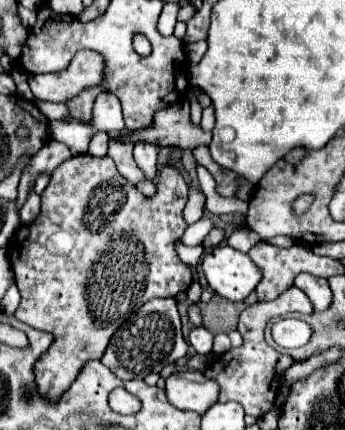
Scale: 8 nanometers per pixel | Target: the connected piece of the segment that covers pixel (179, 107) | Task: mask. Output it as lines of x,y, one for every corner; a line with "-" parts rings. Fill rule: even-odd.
181,99
161,111
155,113
153,127
145,131
135,131
131,135
123,135
123,141
157,141
161,147
181,147
192,150
199,145
208,146
212,140
212,132
201,129
201,125
193,125
189,117
189,103

